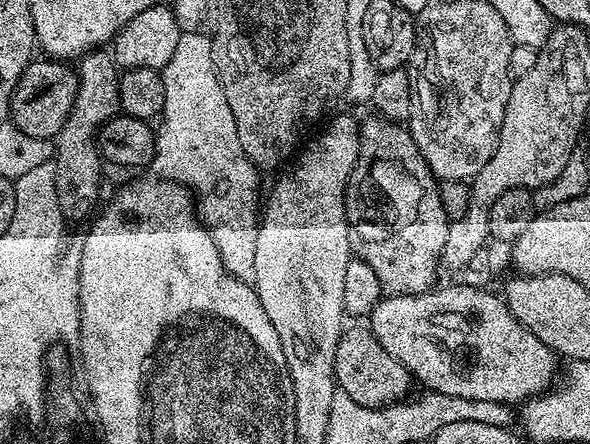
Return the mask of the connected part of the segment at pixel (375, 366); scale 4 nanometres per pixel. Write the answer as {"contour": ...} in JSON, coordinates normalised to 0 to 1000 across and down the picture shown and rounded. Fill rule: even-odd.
{"contour":[[[624,736],[586,741],[568,784],[566,858],[573,876],[620,919],[647,919],[681,903],[695,883],[700,849],[661,800]]]}

